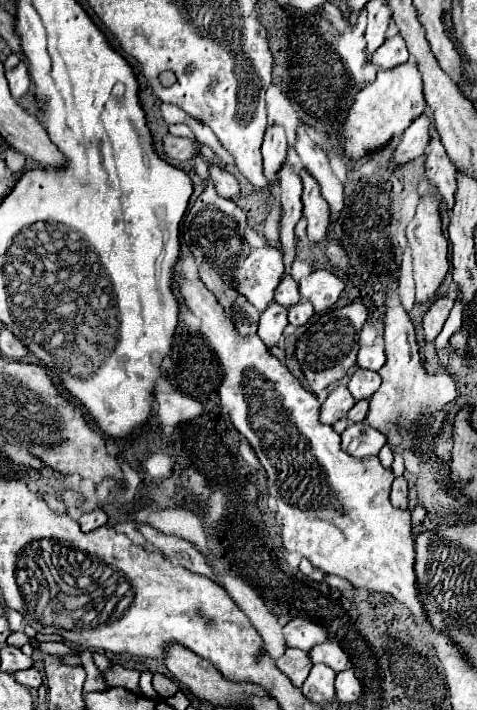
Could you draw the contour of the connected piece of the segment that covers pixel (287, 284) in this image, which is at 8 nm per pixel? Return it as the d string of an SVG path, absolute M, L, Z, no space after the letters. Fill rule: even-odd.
M284 275L280 285L276 287L276 293L274 293L274 301L278 301L280 305L284 307L290 307L290 305L296 305L300 301L300 293L298 293L298 283L290 277L290 275Z

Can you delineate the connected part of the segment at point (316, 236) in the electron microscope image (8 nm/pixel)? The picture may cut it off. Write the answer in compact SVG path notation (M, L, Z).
M308 169L300 171L300 179L304 183L302 203L304 203L304 215L308 219L308 239L310 241L322 241L326 237L328 225L330 225L330 207L326 205L318 181L308 173Z

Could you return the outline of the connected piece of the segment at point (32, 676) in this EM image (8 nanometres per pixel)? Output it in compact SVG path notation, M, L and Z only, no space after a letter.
M30 667L30 669L14 673L14 679L18 683L22 683L24 687L28 687L28 689L38 689L42 685L42 673L36 667Z

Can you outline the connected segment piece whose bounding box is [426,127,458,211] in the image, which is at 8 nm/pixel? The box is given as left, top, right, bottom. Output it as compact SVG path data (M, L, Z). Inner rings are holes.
M432 127L432 141L428 145L428 159L426 159L428 167L426 167L426 177L440 189L444 205L448 211L452 211L454 207L454 193L458 189L458 181L456 181L456 167L450 161L450 157L444 151L444 145L438 137L438 131Z

